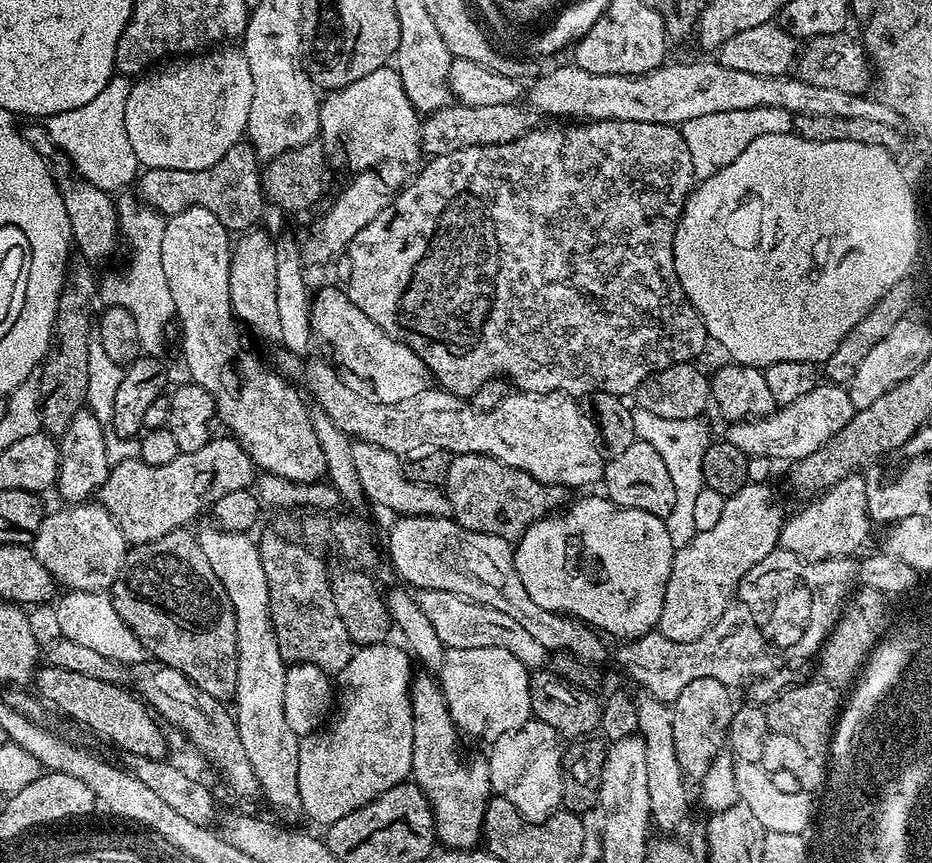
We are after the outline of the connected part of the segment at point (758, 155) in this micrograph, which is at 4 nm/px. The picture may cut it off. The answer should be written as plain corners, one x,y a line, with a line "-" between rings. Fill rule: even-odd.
792,132
764,134
750,142
729,165
718,170
712,177
699,181
698,187
688,195
684,213
676,226
674,238
674,264
682,290
688,301
698,310
709,337
728,351
727,359
737,364
758,369
770,367
774,362
798,362
809,360
820,366
838,350
842,338
862,322
862,313
872,299
888,288
896,275
912,260
914,250
914,213
912,197
906,194
904,179
890,165
885,149
860,148
860,140
842,142
810,142

